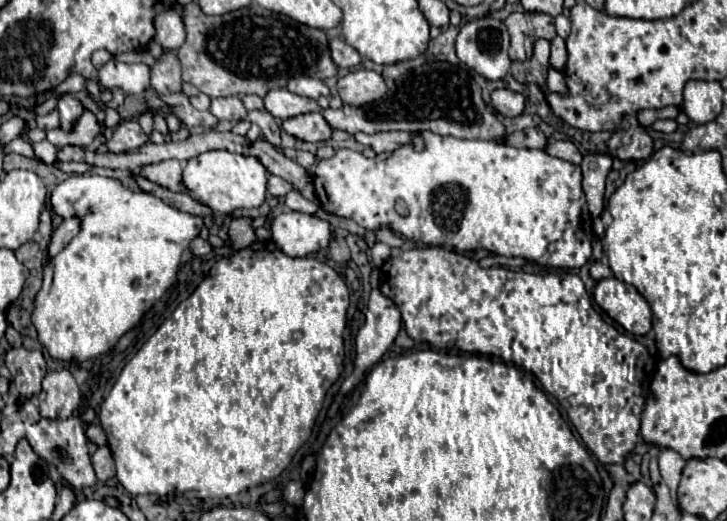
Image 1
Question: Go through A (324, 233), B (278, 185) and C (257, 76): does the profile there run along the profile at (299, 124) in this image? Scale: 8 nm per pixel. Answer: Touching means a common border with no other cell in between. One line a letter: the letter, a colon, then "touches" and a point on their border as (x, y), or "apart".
A: apart
B: apart
C: apart

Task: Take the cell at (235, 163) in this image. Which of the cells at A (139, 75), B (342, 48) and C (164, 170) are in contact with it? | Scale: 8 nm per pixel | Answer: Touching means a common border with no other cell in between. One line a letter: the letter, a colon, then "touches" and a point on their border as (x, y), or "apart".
A: apart
B: apart
C: touches (182, 178)

